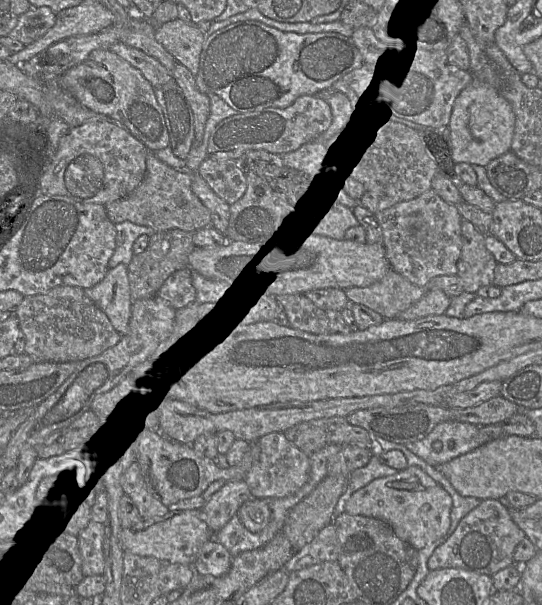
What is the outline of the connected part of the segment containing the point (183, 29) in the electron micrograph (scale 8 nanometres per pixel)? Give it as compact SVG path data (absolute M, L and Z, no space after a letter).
M179 18L156 26L156 40L195 76L207 34Z

